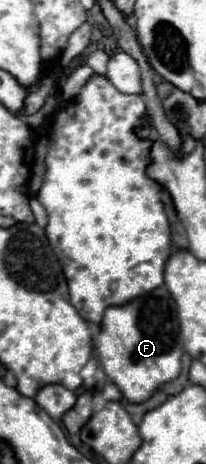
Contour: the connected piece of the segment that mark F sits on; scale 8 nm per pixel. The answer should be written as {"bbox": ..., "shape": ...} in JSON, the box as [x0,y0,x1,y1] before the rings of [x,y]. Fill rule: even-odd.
{"bbox":[96,286,182,402],"shape":[[[166,286],[128,304],[106,308],[96,338],[96,354],[106,376],[120,388],[126,400],[144,402],[162,384],[174,380],[180,374],[182,352],[174,302]]]}

